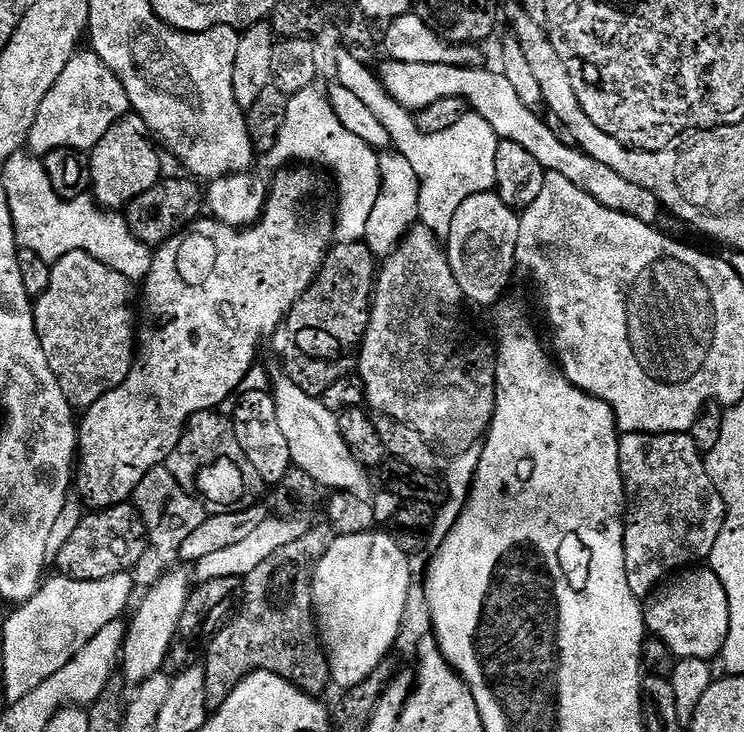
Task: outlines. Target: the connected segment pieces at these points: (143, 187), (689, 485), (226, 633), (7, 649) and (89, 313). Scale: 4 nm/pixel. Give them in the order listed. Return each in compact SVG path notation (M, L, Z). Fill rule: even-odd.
M127 114L114 122L102 140L90 151L92 161L91 195L105 210L124 210L138 194L146 194L162 178L160 152L154 134L141 116ZM153 140L153 141L152 141ZM160 151L160 152L159 152ZM96 195L96 196L95 196Z
M625 432L620 438L620 473L624 475L626 493L626 523L624 525L624 549L626 550L626 582L630 582L630 590L636 599L644 602L649 599L671 577L681 570L687 570L701 562L707 561L708 555L714 550L714 542L718 542L724 530L724 500L713 484L701 445L697 444L687 432Z
M309 527L308 532L302 534L302 538L298 538L298 542L290 542L290 546L282 546L282 550L278 550L278 554L270 554L270 558L266 558L266 562L262 562L258 570L243 577L242 610L237 611L232 619L212 637L206 648L206 676L213 685L221 684L224 690L231 690L252 672L273 672L282 679L289 680L295 688L302 689L310 696L319 697L320 692L330 688L332 671L328 665L328 654L324 651L316 626L312 580L316 577L318 562L322 562L333 539L334 532L331 527Z
M127 571L112 575L106 579L83 580L80 577L68 577L63 574L49 577L31 599L24 601L4 626L2 652L4 654L4 692L9 703L16 703L36 690L47 678L62 670L66 663L76 657L104 626L121 619L134 594L134 580Z
M71 252L52 264L50 286L46 288L46 294L35 297L36 329L40 331L40 341L44 344L44 352L48 356L52 368L56 371L58 382L73 409L88 409L91 404L98 402L98 398L102 398L106 394L110 394L110 390L122 386L130 374L134 363L134 353L138 348L138 312L137 309L136 312L132 309L132 289L134 289L134 284L131 280L127 280L122 274L118 274L117 270L112 270L110 266L106 266L101 260L91 256L89 252Z

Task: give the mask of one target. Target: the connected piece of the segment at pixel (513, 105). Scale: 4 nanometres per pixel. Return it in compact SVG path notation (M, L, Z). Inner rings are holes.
M389 59L388 64L381 63L378 75L385 90L402 107L415 114L434 102L442 102L442 98L463 98L475 115L486 118L490 126L501 140L518 142L522 150L530 150L534 158L544 167L545 173L562 174L562 178L570 178L574 186L578 186L586 194L590 194L602 206L627 216L638 218L650 225L657 223L662 205L659 198L650 190L622 178L622 174L610 170L610 166L602 166L594 158L580 151L572 144L562 142L560 132L552 129L544 120L536 117L533 109L527 108L518 98L514 86L504 77L503 71L487 72L484 66L457 66L454 64L415 64Z

